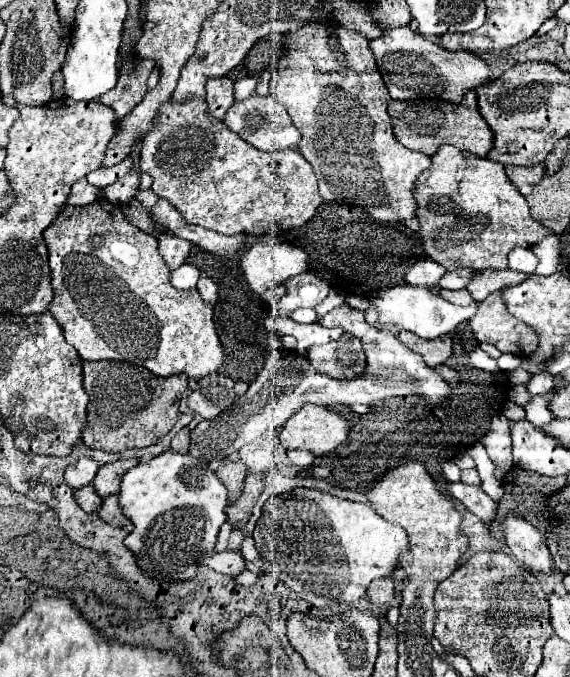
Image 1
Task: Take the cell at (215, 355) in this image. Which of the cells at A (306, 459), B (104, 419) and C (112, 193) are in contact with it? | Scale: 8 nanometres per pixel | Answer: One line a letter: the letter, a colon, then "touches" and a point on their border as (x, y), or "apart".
A: apart
B: touches (138, 365)
C: touches (111, 201)

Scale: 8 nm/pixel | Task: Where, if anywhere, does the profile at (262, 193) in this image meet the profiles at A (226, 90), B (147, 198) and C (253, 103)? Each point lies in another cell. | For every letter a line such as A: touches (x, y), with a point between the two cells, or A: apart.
A: touches (209, 112)
B: touches (154, 192)
C: touches (251, 144)

